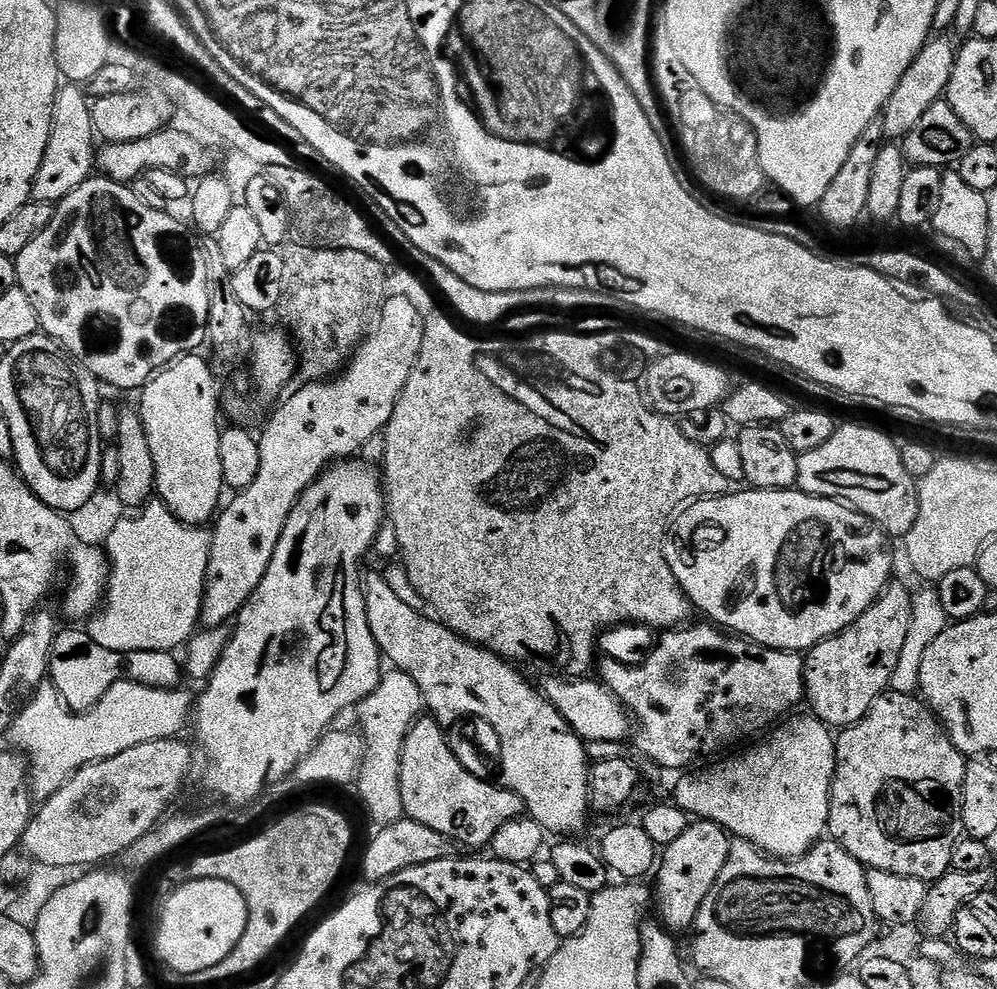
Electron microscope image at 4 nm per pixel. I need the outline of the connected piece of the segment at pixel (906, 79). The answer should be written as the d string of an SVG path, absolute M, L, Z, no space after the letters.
M944 34L929 39L924 49L910 62L910 70L902 74L898 86L894 86L894 94L886 102L882 113L882 132L889 141L900 142L905 136L918 126L922 114L930 110L930 106L941 103L942 97L947 93L950 74L956 65L957 45L948 41L949 37Z

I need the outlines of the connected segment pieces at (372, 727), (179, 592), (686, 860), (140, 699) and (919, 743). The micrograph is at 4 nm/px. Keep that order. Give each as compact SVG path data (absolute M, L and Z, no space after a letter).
M395 670L385 671L380 677L380 684L358 705L358 732L364 741L364 755L358 773L360 800L368 807L369 814L377 820L377 825L394 823L404 813L400 793L400 755L404 749L404 739L412 725L421 719L424 707L424 696L418 690L414 678Z
M149 502L135 514L125 515L106 543L106 555L110 565L108 587L102 607L94 616L96 628L91 629L92 637L110 650L150 650L157 647L156 632L152 628L144 628L144 624L168 624L167 647L176 650L179 644L180 647L187 645L196 635L200 624L211 545L211 535L203 527L183 524L162 503Z
M702 819L689 823L682 838L667 844L658 860L654 887L655 903L660 903L660 912L664 915L663 927L681 934L695 925L698 910L702 902L706 902L706 894L710 894L714 882L718 882L718 874L722 874L722 866L726 866L731 845L730 833L726 829Z
M123 680L110 686L88 712L69 712L59 698L43 700L36 696L25 708L23 705L8 728L6 740L28 761L33 801L49 800L83 764L114 758L114 754L122 754L130 746L142 746L142 742L179 737L194 708L193 693L180 691L147 688Z
M897 690L883 692L857 724L835 737L836 773L827 831L865 869L877 868L925 882L941 880L952 867L956 844L965 835L962 782L966 757L954 746L923 699Z

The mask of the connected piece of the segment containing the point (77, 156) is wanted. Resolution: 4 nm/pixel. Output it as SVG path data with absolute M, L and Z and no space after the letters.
M65 83L56 94L52 111L52 129L42 166L32 183L32 199L38 202L50 202L57 205L82 182L86 182L94 172L98 160L98 137L92 127L92 104L89 97L84 97L85 89L74 83Z

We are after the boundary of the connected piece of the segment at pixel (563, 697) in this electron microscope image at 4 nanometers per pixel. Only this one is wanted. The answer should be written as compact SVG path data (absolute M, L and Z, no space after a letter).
M556 676L550 677L545 684L542 684L543 694L558 710L558 714L562 714L562 718L566 718L566 722L579 734L581 740L592 745L616 744L619 740L626 739L627 736L629 739L634 728L630 713L608 689L607 684L596 678Z

